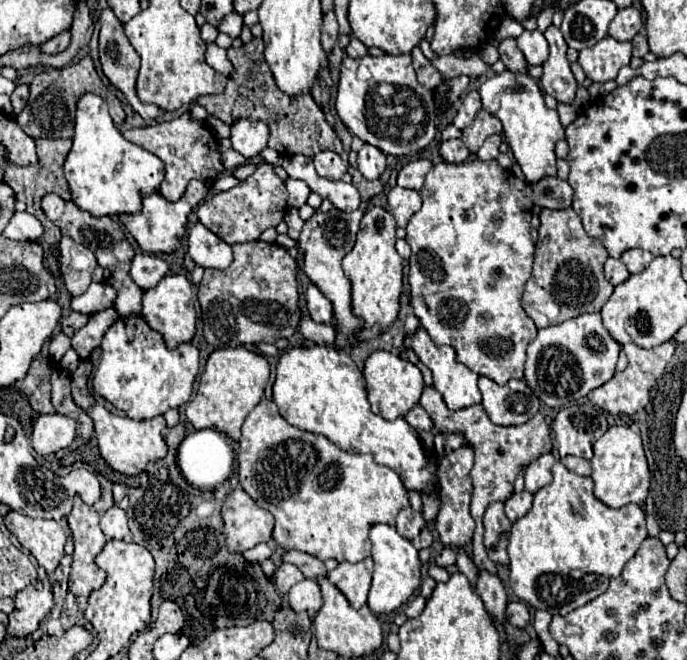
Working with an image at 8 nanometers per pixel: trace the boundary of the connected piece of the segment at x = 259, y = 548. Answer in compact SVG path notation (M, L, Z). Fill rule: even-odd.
M257 544L257 546L253 546L251 550L247 550L247 552L243 552L243 556L249 560L249 562L263 562L263 560L267 560L269 556L271 556L271 548L267 546L267 544Z

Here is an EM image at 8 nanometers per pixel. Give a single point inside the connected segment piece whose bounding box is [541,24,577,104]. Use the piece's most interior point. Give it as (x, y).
(557, 66)

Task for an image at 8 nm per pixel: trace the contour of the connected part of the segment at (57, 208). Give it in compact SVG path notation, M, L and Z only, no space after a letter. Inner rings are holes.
M53 192L43 196L41 208L47 214L47 218L61 228L63 236L71 236L77 244L87 246L95 254L99 266L105 270L105 284L113 286L115 292L117 292L117 298L115 298L113 306L119 312L119 316L121 318L125 318L125 316L139 316L141 314L143 290L129 276L129 268L131 268L131 260L133 260L135 252L133 252L133 246L129 244L129 240L125 238L123 228L113 218L109 218L109 216L95 218L89 212L77 208L73 200L63 200L61 196L57 196Z

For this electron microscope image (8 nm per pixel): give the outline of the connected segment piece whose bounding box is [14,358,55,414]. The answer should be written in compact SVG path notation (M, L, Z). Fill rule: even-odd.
M35 358L27 376L19 382L15 382L17 390L25 394L31 402L31 408L39 414L53 414L51 406L51 388L49 388L49 378L51 378L53 366L49 358Z

